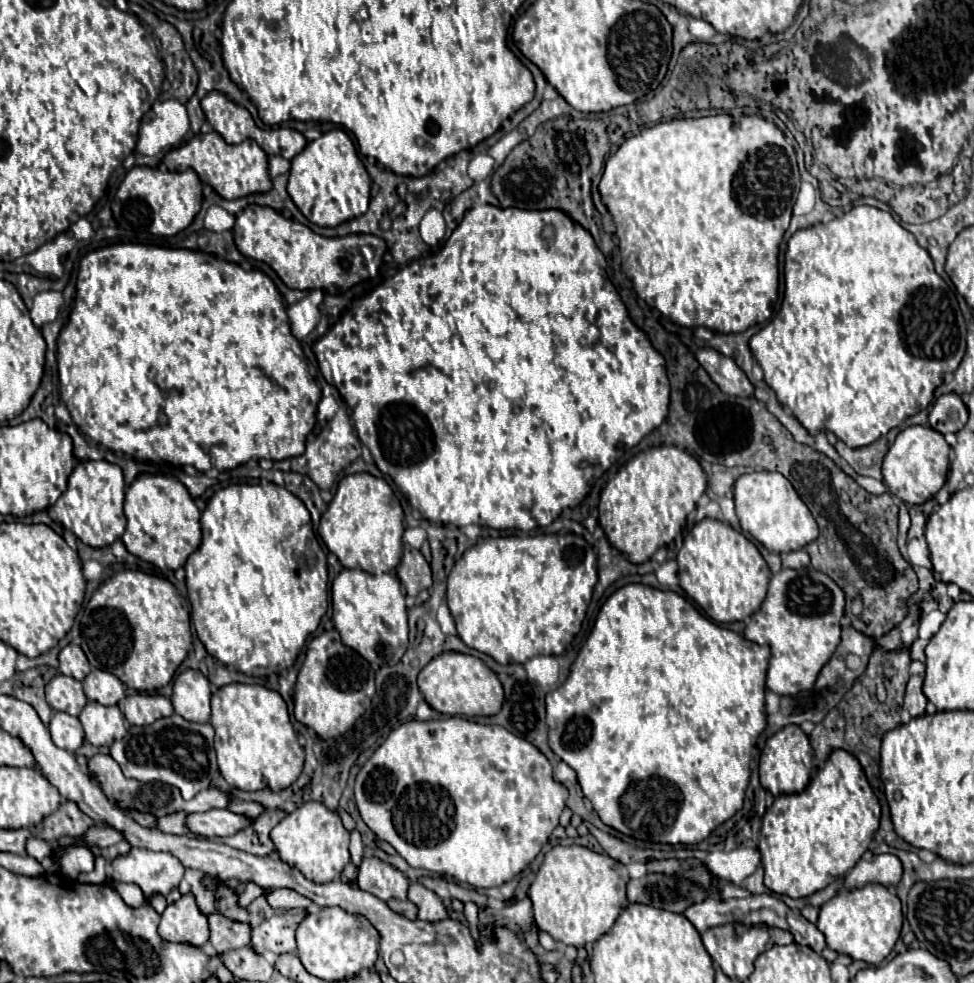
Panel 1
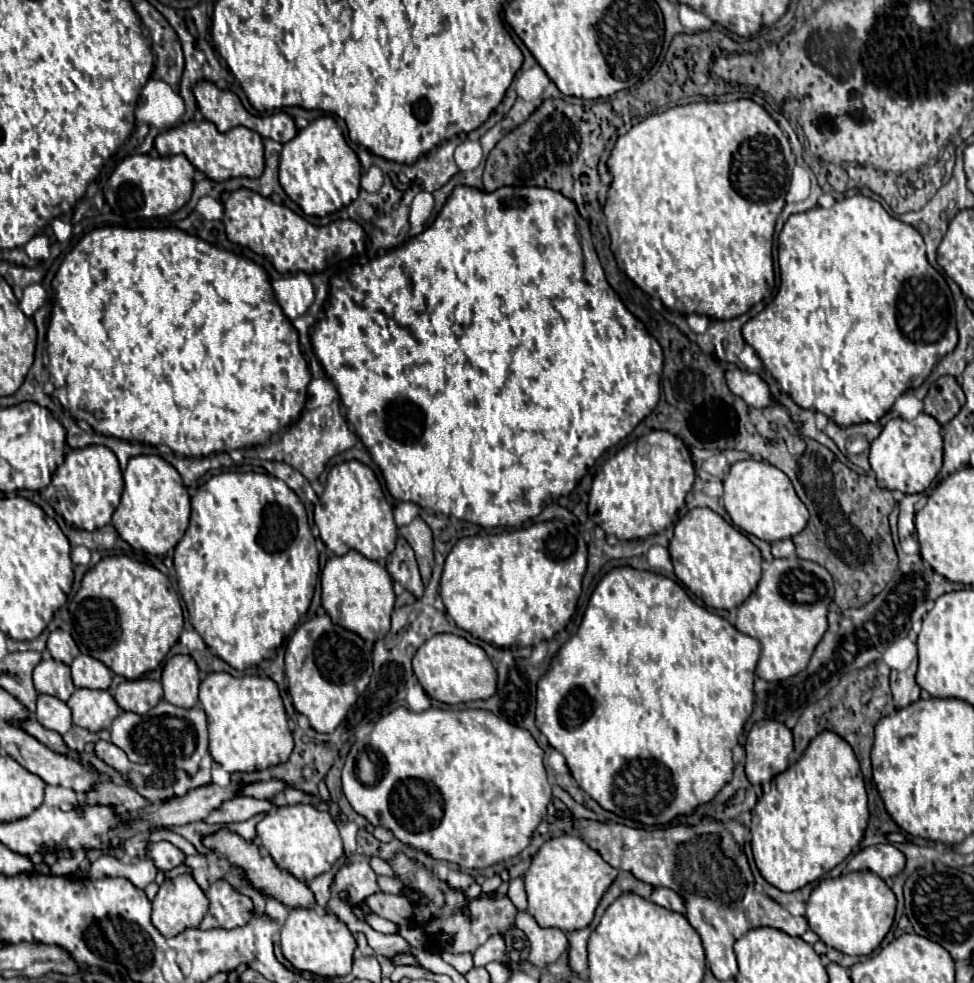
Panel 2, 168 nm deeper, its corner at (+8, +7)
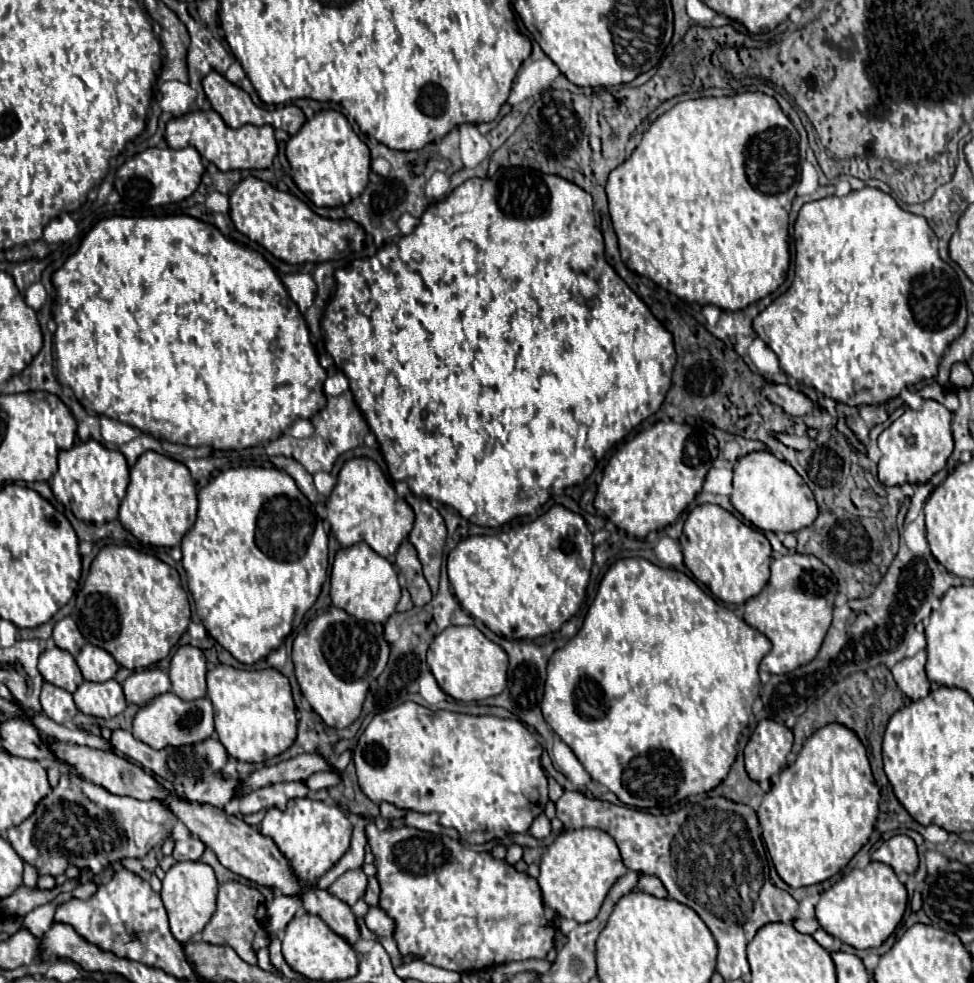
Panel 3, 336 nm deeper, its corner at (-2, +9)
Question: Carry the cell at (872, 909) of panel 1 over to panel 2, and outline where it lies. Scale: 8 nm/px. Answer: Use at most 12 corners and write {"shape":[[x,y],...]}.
{"shape":[[871,871],[823,879],[807,901],[827,947],[871,955],[895,895]]}

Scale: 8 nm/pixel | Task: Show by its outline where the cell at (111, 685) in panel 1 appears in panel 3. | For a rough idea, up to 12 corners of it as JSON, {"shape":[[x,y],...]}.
{"shape":[[85,643],[75,657],[83,677],[97,683],[119,669],[113,655]]}

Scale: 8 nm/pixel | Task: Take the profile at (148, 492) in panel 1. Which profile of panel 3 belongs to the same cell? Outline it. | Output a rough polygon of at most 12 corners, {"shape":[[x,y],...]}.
{"shape":[[155,451],[131,467],[121,525],[181,545],[197,517],[189,469]]}

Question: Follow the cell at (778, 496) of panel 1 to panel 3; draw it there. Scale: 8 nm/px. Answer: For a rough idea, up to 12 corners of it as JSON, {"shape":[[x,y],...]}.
{"shape":[[769,451],[733,467],[733,507],[793,533],[817,519],[803,477]]}

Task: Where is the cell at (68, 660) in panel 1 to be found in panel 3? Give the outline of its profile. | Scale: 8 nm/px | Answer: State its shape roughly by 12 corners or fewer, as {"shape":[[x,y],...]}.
{"shape":[[71,617],[55,623],[53,641],[73,657],[85,645]]}

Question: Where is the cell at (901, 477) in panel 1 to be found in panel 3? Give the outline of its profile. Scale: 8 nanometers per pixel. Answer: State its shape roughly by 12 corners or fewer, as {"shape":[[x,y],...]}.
{"shape":[[933,399],[877,439],[879,481],[927,483],[953,451]]}

